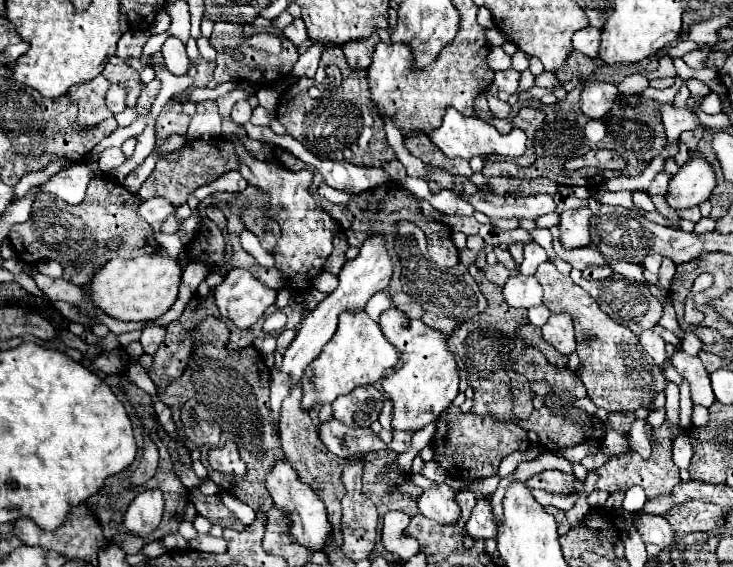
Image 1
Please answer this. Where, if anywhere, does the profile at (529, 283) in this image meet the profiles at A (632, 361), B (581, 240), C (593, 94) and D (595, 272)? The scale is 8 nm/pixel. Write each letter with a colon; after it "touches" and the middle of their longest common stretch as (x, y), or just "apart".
A: touches (541, 287)
B: apart
C: apart
D: apart

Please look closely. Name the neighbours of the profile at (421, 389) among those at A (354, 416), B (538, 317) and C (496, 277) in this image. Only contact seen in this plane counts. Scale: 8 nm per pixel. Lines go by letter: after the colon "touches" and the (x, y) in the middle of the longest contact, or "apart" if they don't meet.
A: touches (383, 390)
B: apart
C: apart

